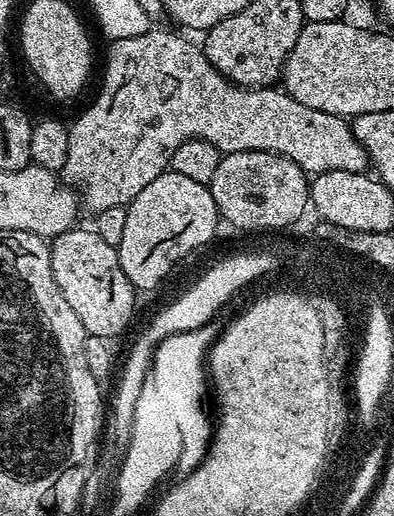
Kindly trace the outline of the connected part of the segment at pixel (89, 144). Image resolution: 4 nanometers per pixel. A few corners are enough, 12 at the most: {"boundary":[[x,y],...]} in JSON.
{"boundary":[[185,36],[108,47],[64,179],[128,206],[188,140],[365,172],[348,119],[226,80]]}

